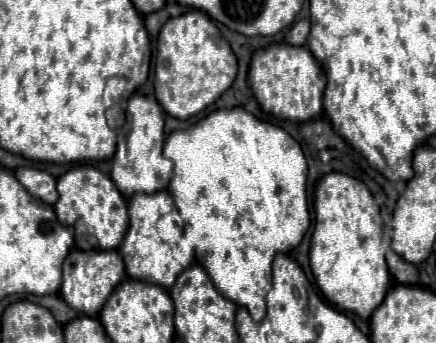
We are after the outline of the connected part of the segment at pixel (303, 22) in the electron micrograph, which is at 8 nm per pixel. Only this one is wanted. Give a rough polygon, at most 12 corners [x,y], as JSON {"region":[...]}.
{"region":[[299,19],[285,33],[289,45],[305,45],[309,19]]}

